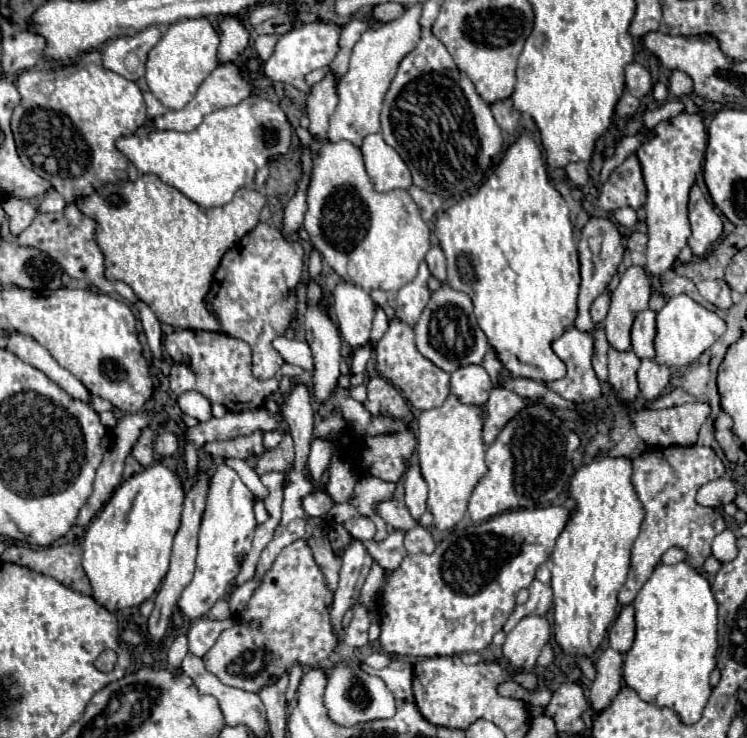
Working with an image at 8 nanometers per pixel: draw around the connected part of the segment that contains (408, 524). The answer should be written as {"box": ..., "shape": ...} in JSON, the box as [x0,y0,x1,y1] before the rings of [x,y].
{"box":[374,499,418,531],"shape":[[[386,499],[386,501],[380,501],[374,505],[378,517],[382,517],[388,525],[396,527],[396,529],[402,529],[402,531],[408,531],[412,527],[416,527],[418,523],[414,523],[412,515],[406,511],[406,505],[398,499]]]}

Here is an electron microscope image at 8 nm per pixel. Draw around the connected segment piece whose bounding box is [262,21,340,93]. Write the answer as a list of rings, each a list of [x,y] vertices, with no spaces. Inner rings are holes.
[[[316,21],[316,23],[308,23],[300,29],[292,29],[286,35],[282,35],[274,47],[274,53],[270,55],[268,61],[264,61],[264,77],[274,81],[274,83],[290,83],[296,89],[304,91],[308,89],[306,85],[306,75],[314,69],[322,69],[328,67],[334,61],[334,55],[338,53],[338,35],[340,35],[340,27],[336,23],[324,23],[324,21]]]

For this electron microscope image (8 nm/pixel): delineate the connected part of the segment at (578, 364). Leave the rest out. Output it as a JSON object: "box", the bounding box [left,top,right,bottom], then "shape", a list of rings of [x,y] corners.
{"box":[548,331,600,405],"shape":[[[566,331],[552,343],[556,355],[566,363],[566,377],[548,383],[548,387],[560,393],[564,399],[580,405],[582,401],[600,397],[600,383],[592,369],[594,337],[586,331]]]}

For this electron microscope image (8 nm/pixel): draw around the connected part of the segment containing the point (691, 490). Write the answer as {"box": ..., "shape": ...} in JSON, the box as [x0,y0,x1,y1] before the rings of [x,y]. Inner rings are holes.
{"box":[618,445,726,605],"shape":[[[692,445],[692,447],[654,447],[632,459],[632,485],[644,505],[646,517],[642,521],[640,535],[632,547],[632,563],[628,581],[618,593],[620,605],[634,601],[642,585],[652,575],[660,557],[670,547],[680,547],[686,553],[686,563],[702,573],[704,561],[712,555],[712,539],[726,529],[722,515],[712,507],[702,507],[696,503],[698,489],[724,475],[724,463],[714,453],[712,447]]]}

